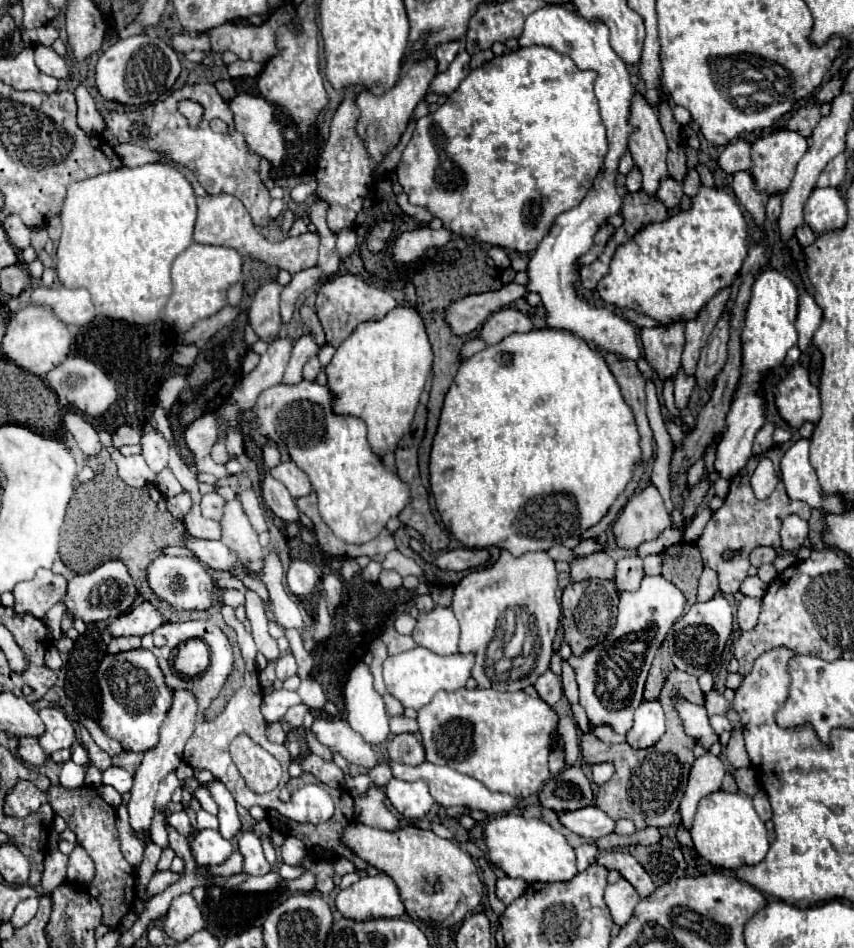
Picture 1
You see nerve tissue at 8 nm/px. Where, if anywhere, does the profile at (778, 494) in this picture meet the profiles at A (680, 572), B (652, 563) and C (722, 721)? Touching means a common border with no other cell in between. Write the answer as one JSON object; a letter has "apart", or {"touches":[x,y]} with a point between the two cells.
{"A":{"touches":[699,554]},"B":"apart","C":"apart"}

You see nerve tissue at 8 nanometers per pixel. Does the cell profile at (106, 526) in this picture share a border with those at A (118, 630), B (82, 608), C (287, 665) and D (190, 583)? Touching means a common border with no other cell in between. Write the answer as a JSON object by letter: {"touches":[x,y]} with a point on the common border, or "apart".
{"A":{"touches":[157,609]},"B":{"touches":[122,563]},"C":"apart","D":{"touches":[168,603]}}

